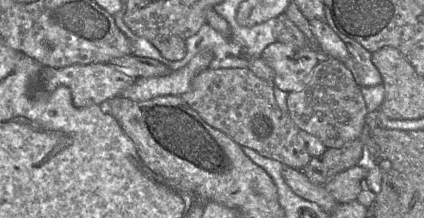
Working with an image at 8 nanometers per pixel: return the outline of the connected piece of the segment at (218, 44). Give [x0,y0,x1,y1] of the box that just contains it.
[175,23,243,67]

